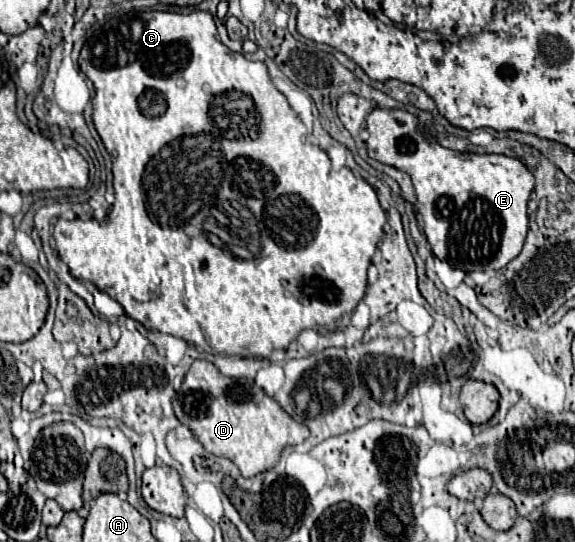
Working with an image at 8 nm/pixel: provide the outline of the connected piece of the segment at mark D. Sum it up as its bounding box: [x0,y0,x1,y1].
[173,360,309,478]

